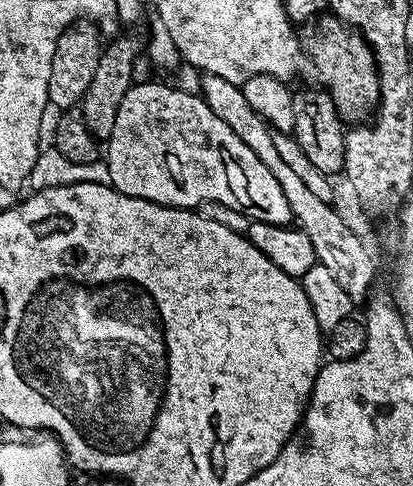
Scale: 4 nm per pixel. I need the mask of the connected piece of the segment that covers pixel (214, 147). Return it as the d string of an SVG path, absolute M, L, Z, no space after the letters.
M170 83L154 84L131 85L124 95L124 103L120 103L120 111L116 111L116 127L112 127L110 140L104 145L109 184L116 191L173 209L197 210L203 203L209 203L232 207L251 221L288 225L295 220L276 175L264 167L252 147L248 147L248 143L244 143L244 139L240 139L240 135L236 135L201 96L185 94Z

